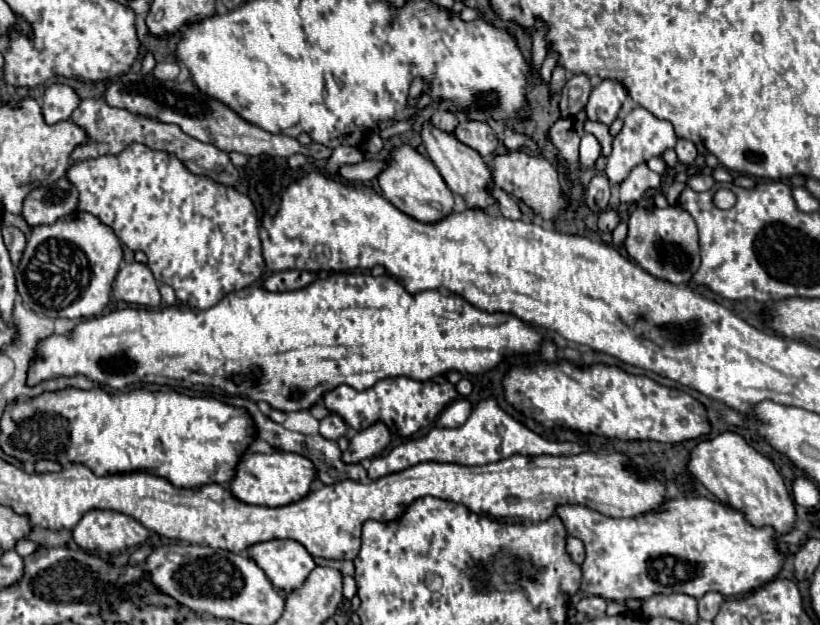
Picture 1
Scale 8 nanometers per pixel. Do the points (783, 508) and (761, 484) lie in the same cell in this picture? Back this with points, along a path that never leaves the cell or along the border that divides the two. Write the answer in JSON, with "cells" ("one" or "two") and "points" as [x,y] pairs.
{"cells":"one","points":[[767,503]]}

